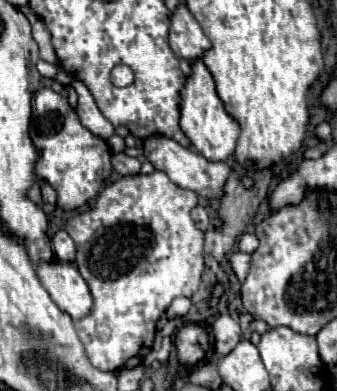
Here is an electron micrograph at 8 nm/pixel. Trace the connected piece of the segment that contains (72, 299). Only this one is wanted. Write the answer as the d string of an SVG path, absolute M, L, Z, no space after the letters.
M40 261L36 265L36 275L52 301L74 321L90 311L92 295L74 263Z

